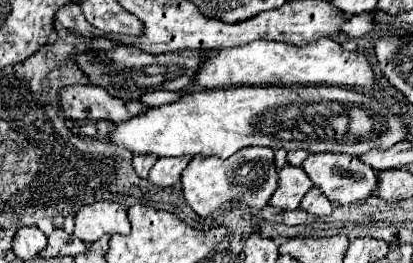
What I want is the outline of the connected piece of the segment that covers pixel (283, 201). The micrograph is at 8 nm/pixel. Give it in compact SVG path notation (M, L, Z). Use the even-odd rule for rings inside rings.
M287 165L279 171L279 187L271 197L271 205L277 211L293 211L299 209L303 195L313 187L311 179L305 175L303 167Z

